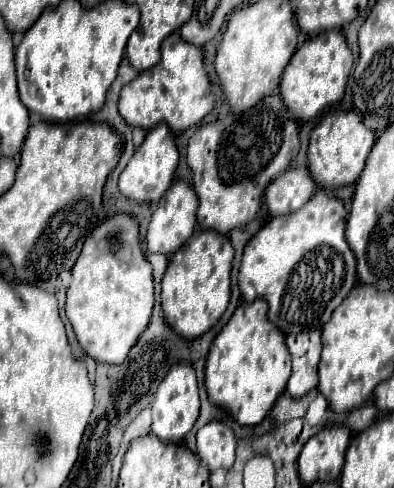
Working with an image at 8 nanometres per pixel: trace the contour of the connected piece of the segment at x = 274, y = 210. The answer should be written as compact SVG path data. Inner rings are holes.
M292 167L278 175L264 191L266 207L272 215L296 213L314 195L316 183L304 167Z

